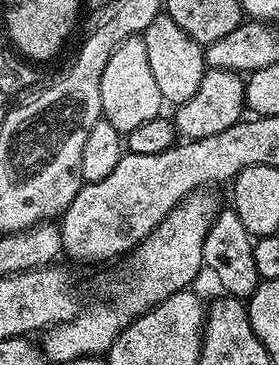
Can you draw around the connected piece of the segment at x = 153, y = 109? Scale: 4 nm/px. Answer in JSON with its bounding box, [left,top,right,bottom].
[100,37,166,136]

